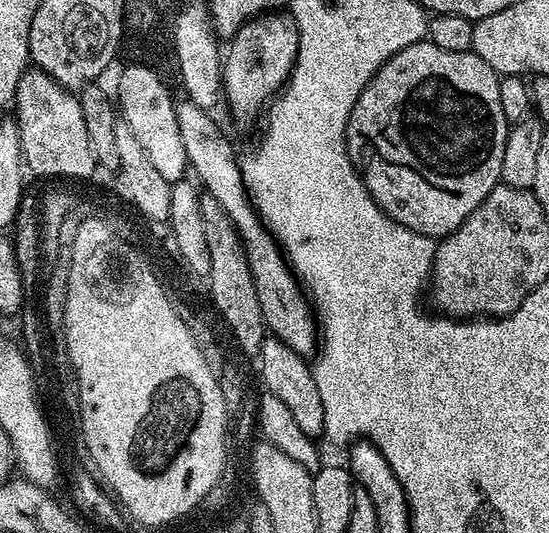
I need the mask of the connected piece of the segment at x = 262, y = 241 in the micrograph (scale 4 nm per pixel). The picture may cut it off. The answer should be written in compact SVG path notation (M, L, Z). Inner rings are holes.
M179 97L175 101L174 111L176 112L176 125L180 128L180 141L184 143L186 160L192 174L195 174L193 177L200 183L201 189L205 193L211 194L220 204L220 208L224 208L224 212L228 214L228 220L232 222L242 241L242 247L252 272L252 280L256 286L256 296L260 300L260 308L269 333L273 337L279 338L281 342L297 354L313 355L316 350L316 315L300 285L299 279L295 278L294 271L290 269L286 255L282 253L278 243L270 235L270 231L262 225L262 218L258 215L258 211L254 209L254 205L250 203L250 193L246 191L246 185L242 179L239 159L236 154L234 158L234 150L230 147L225 132L218 127L217 120L213 118L215 115L211 111L204 110L197 104L192 104L190 98Z

